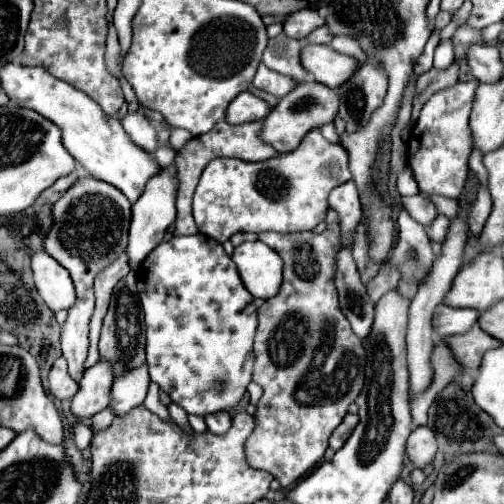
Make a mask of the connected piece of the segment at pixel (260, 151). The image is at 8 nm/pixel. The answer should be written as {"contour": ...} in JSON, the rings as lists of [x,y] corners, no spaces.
{"contour":[[[219,121],[209,133],[193,137],[183,149],[177,151],[175,165],[179,169],[181,187],[179,187],[179,195],[177,195],[177,221],[175,221],[173,235],[197,235],[199,233],[197,225],[193,221],[193,215],[191,215],[191,197],[195,193],[199,175],[209,161],[213,161],[217,157],[233,157],[233,159],[241,159],[241,161],[265,161],[269,157],[279,155],[271,145],[263,145],[263,141],[259,139],[259,133],[261,133],[261,121],[241,123],[241,125],[231,125],[227,121]]]}

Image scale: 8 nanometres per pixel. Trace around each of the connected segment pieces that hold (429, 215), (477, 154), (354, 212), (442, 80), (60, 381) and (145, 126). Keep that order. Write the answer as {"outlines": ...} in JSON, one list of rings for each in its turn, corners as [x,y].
{"outlines":[[[[419,193],[413,195],[413,197],[403,197],[401,203],[411,213],[411,217],[415,221],[419,221],[421,225],[431,225],[433,219],[439,215],[435,203],[431,199],[427,199],[427,197],[419,195]]],[[[473,149],[468,161],[469,170],[473,171],[481,185],[488,185],[488,173],[483,164],[483,154],[477,149]]],[[[347,181],[347,183],[339,185],[339,187],[335,187],[333,193],[329,195],[329,207],[333,207],[339,213],[343,241],[349,243],[351,241],[351,231],[359,225],[361,215],[363,215],[355,183]]],[[[451,63],[447,69],[429,69],[417,79],[417,89],[413,97],[413,123],[417,121],[417,113],[421,111],[421,105],[439,89],[445,89],[449,85],[455,85],[459,79],[459,65]]],[[[57,357],[57,361],[53,363],[53,367],[49,371],[49,391],[57,399],[65,401],[65,399],[71,399],[77,393],[77,389],[79,389],[79,385],[67,373],[65,357]]],[[[127,113],[125,119],[121,121],[123,129],[127,131],[127,135],[131,137],[131,141],[141,147],[147,153],[155,153],[159,147],[157,141],[157,131],[155,127],[149,123],[149,119],[143,113]]]]}

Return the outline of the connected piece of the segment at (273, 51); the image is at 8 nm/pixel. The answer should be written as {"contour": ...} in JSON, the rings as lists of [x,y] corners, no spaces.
{"contour":[[[281,33],[269,39],[269,45],[263,53],[263,63],[273,71],[291,77],[295,83],[311,81],[311,75],[299,63],[299,51],[301,51],[301,41],[285,37]]]}

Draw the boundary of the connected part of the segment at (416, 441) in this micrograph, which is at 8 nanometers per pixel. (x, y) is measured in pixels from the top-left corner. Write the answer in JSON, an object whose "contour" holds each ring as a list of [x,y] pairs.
{"contour":[[[415,427],[407,439],[407,457],[411,463],[419,469],[425,469],[427,465],[433,465],[435,453],[437,453],[437,441],[435,433],[429,427]]]}

